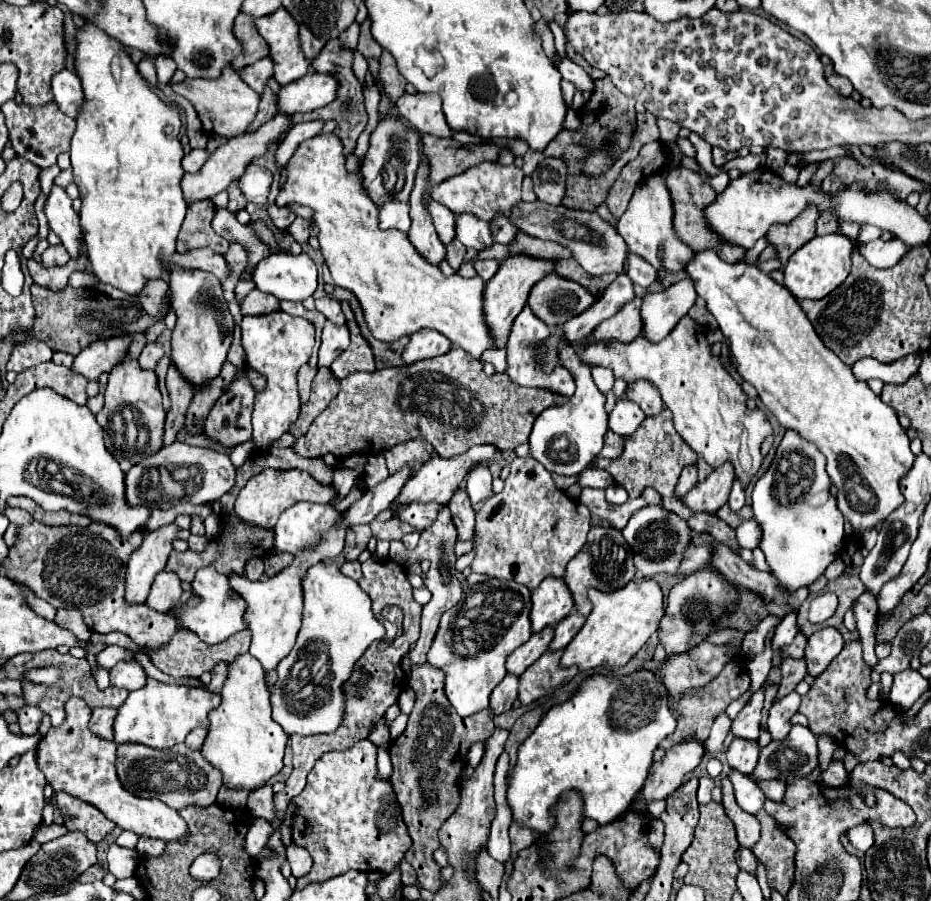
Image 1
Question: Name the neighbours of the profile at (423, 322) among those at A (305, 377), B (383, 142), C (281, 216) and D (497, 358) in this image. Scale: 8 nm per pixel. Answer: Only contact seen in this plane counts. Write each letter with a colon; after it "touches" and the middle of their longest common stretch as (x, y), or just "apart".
A: apart
B: touches (366, 190)
C: touches (280, 206)
D: touches (484, 351)

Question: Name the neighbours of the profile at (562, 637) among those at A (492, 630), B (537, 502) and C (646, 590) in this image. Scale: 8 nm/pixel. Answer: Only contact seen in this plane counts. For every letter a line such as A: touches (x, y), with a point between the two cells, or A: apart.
A: apart
B: apart
C: touches (575, 635)

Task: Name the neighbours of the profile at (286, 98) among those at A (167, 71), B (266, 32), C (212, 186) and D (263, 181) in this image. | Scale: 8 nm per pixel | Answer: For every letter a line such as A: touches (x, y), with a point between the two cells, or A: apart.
A: apart
B: touches (296, 80)
C: touches (283, 114)
D: apart

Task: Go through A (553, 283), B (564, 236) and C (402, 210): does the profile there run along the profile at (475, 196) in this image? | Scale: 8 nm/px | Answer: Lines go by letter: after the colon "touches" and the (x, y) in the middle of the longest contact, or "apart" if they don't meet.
A: apart
B: touches (511, 208)
C: apart

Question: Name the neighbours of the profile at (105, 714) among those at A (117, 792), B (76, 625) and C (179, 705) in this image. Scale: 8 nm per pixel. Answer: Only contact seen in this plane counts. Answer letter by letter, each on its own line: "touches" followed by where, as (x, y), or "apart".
A: touches (94, 732)
B: apart
C: touches (113, 723)

